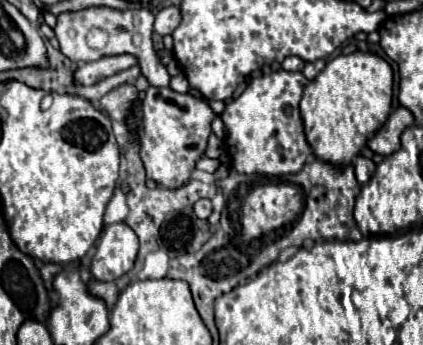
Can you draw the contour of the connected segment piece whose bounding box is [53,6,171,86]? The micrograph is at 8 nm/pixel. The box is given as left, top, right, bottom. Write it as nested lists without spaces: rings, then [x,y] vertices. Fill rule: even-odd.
[[[89,6],[89,8],[81,8],[75,12],[61,12],[57,16],[57,24],[55,24],[55,36],[61,44],[61,52],[71,58],[73,62],[93,62],[99,60],[101,56],[117,56],[117,54],[135,54],[139,58],[139,66],[141,72],[145,74],[145,78],[149,80],[151,86],[169,86],[171,76],[167,74],[167,68],[159,62],[159,58],[155,56],[153,44],[151,44],[151,32],[153,32],[153,12],[147,8],[141,10],[117,10],[117,8],[107,8],[107,6]],[[99,28],[103,32],[107,32],[109,40],[101,50],[89,48],[87,46],[87,34]]]

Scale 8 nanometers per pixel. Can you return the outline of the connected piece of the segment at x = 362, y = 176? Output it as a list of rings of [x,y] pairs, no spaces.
[[[357,156],[353,162],[353,168],[355,168],[355,176],[357,176],[359,184],[367,184],[375,172],[376,165],[373,164],[373,160],[365,158],[365,156]]]

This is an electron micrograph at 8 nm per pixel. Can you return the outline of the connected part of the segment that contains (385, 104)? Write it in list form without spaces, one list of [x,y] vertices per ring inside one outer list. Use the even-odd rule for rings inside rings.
[[[353,52],[327,62],[315,80],[311,80],[299,102],[305,138],[313,154],[337,168],[351,160],[367,146],[367,140],[385,124],[391,112],[393,70],[391,66],[369,52]]]

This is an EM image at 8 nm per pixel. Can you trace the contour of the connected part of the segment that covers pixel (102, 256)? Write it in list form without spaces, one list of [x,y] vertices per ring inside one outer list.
[[[109,224],[91,260],[91,272],[97,280],[115,280],[133,268],[139,250],[137,234],[125,224]]]

